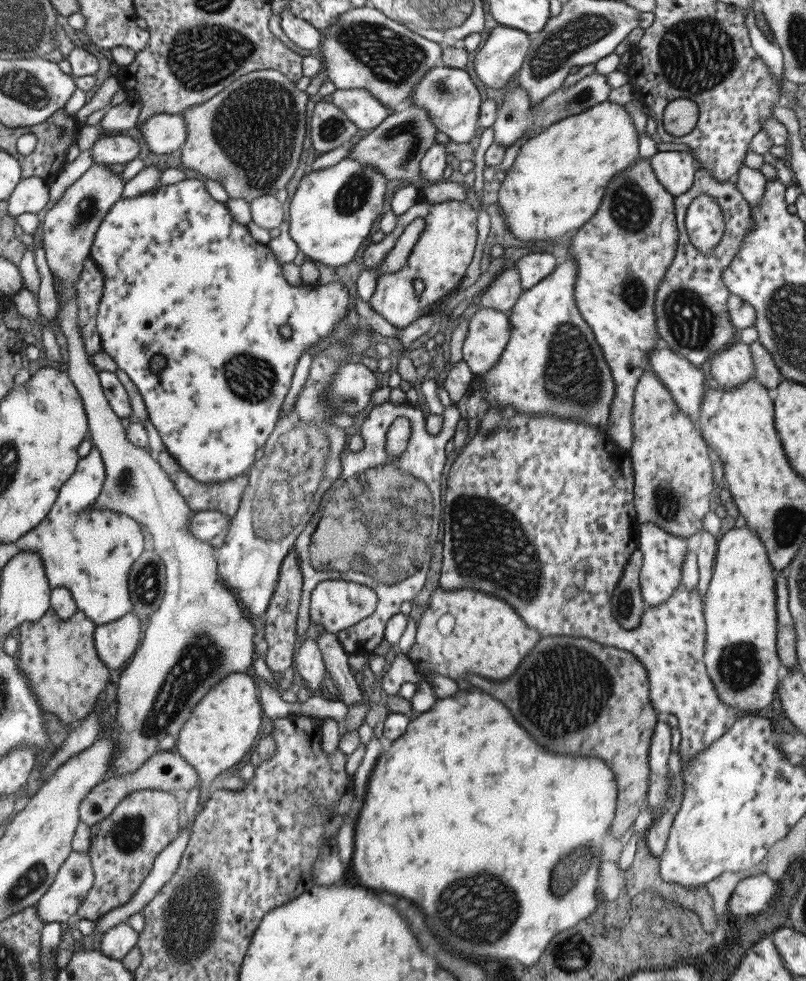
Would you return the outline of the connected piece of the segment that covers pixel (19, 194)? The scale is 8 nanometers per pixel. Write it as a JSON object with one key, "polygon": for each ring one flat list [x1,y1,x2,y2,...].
{"polygon":[[37,177,22,179,6,202,10,216,40,212,49,202,49,182]]}

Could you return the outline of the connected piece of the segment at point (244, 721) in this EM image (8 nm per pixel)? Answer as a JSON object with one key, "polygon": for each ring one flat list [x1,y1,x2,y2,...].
{"polygon":[[235,673,224,678,196,704,188,722,182,725,176,735,175,746,178,754,196,768,202,783,199,802,203,806,212,794,214,779,227,768,246,761,245,757,252,748,252,742,258,738,262,728,263,708,258,699,255,681,246,673]]}

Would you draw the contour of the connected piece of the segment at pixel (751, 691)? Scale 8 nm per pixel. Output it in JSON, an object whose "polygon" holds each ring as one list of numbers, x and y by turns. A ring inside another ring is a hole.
{"polygon":[[748,526,732,528,717,538,712,577,705,595,704,663,718,697,741,715,770,704,778,686,780,658,776,644,776,579,768,551]]}

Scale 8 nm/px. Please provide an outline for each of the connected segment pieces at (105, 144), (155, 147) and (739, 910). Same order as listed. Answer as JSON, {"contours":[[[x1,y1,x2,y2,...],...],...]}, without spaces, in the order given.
{"contours":[[[110,134,98,138,92,146,92,159,101,165,124,164,140,154,140,144,126,135]],[[182,113,154,114,140,126,136,124,148,145,148,149,156,154,172,153,181,148,188,136,186,121]],[[767,874,746,877,740,880,731,893,728,903,730,919,738,915,759,913,769,907,780,892,778,881,772,880]]]}

